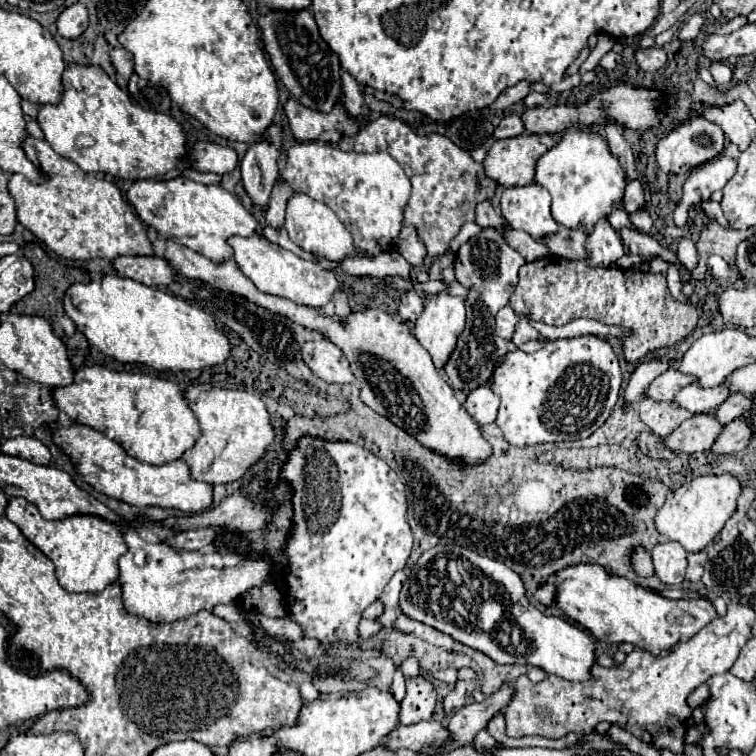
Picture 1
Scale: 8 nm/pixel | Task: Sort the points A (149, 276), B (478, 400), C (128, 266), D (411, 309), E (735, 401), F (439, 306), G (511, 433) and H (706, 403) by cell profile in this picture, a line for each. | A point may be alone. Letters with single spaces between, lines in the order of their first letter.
A C
B
D
E
F
G
H

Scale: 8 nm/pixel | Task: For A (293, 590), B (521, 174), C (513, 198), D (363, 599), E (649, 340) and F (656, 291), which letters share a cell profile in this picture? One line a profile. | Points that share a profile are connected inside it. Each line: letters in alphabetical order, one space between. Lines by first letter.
A D
B
C
E F

